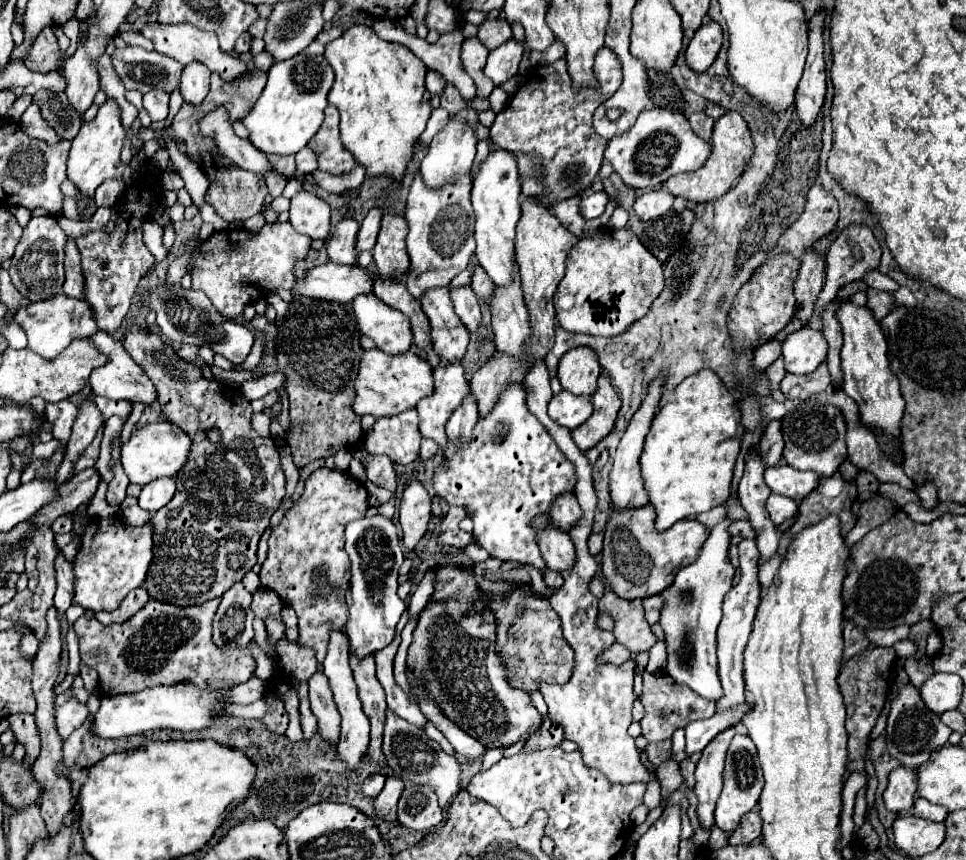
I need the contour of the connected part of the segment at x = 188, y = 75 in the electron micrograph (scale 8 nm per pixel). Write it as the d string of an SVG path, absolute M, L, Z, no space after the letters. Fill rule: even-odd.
M193 62L191 66L187 66L187 70L183 70L183 82L179 90L187 104L203 102L203 98L209 92L209 76L211 72L199 62Z

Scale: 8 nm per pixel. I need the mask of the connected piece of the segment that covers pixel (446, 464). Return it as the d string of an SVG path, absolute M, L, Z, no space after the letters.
M521 382L507 386L499 394L493 410L487 416L479 418L465 446L459 446L459 442L455 440L447 440L443 460L435 468L433 488L435 494L449 506L461 506L467 510L467 516L473 520L473 538L481 548L489 552L489 556L545 568L545 560L537 544L537 530L533 528L533 518L549 514L557 496L565 492L575 492L575 466L557 448L545 426L527 410L525 398L527 390Z

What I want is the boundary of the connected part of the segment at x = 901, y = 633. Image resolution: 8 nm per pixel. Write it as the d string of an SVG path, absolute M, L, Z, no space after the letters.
M895 626L889 630L867 630L867 636L877 646L893 646L897 640L909 638L909 626Z

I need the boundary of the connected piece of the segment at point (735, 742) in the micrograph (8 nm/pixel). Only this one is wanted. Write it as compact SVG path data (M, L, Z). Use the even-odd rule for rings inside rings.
M737 734L731 740L727 760L725 760L725 770L723 770L723 780L725 780L725 786L723 786L723 792L717 800L715 822L723 832L733 832L739 826L741 816L747 814L759 802L761 790L763 790L763 784L765 784L763 770L761 770L761 764L759 764L759 756L757 756L757 748L755 748L755 744L749 736Z

